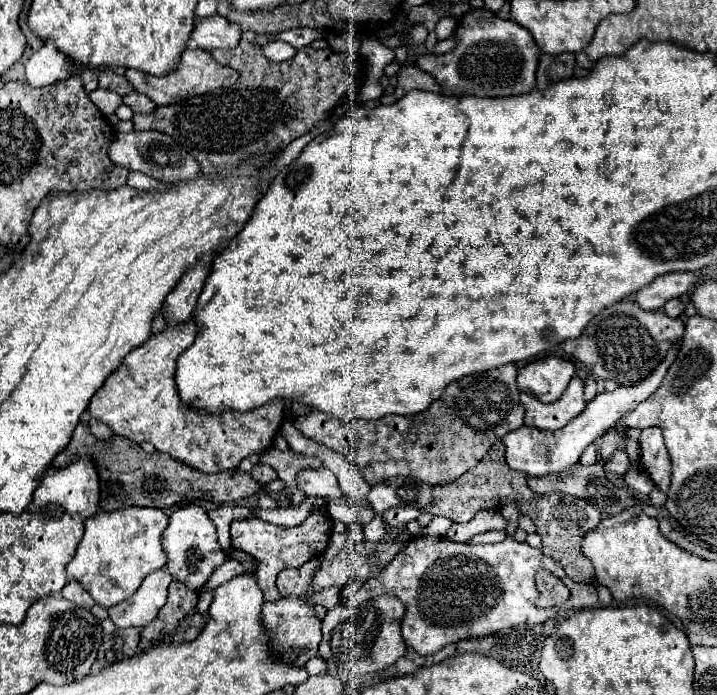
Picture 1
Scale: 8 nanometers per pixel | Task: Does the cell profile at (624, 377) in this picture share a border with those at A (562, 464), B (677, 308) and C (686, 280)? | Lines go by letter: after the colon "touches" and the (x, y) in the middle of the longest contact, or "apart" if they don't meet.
A: touches (652, 372)
B: touches (669, 315)
C: touches (642, 308)

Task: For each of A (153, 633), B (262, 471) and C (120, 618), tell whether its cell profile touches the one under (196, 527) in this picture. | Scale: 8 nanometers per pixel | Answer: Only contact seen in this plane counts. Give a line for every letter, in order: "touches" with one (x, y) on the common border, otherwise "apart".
A: touches (186, 585)
B: apart
C: touches (170, 571)

